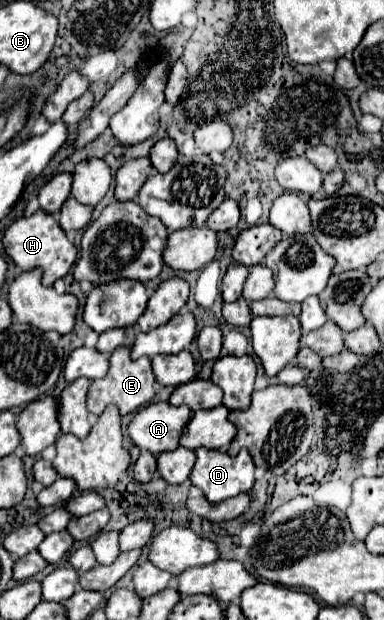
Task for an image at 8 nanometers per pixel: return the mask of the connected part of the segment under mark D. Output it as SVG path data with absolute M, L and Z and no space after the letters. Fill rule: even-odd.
M202 447L202 449L196 449L196 465L190 475L190 481L192 481L192 485L202 489L204 497L210 503L220 503L224 499L236 497L238 493L250 491L250 487L254 483L254 463L252 463L252 457L246 449L242 449L236 457L230 457L228 453L222 453L218 449L204 449Z

